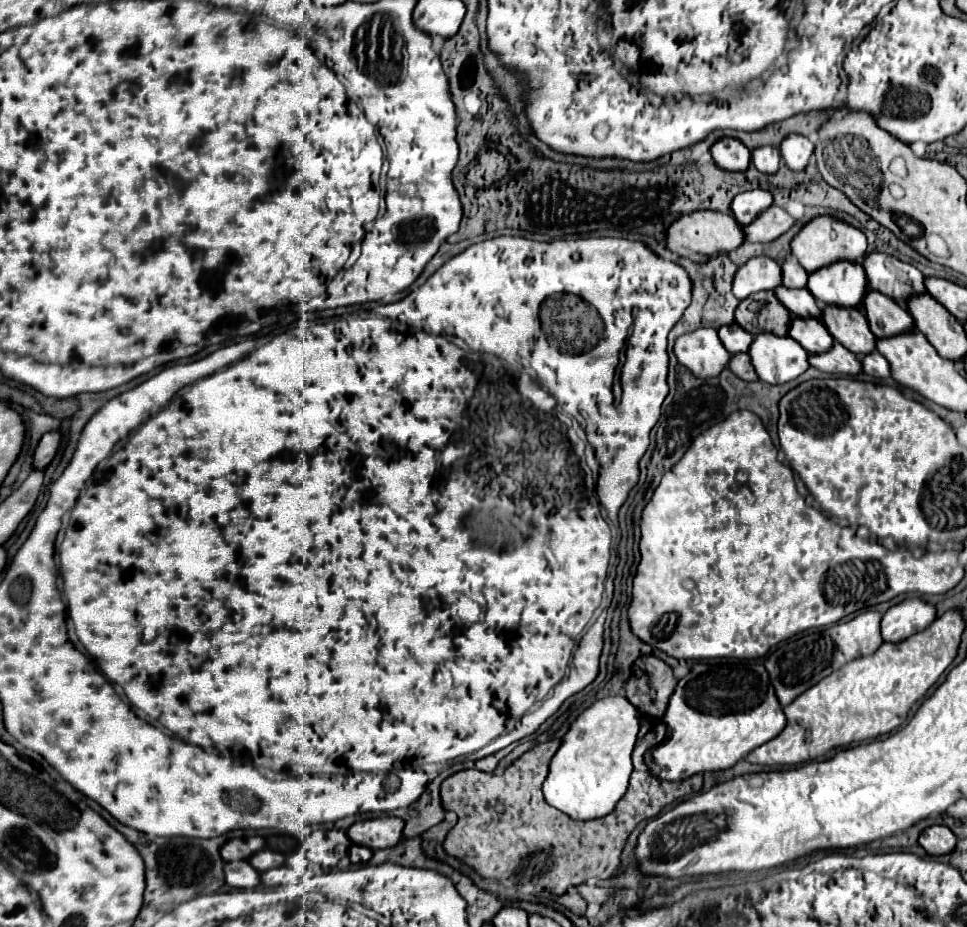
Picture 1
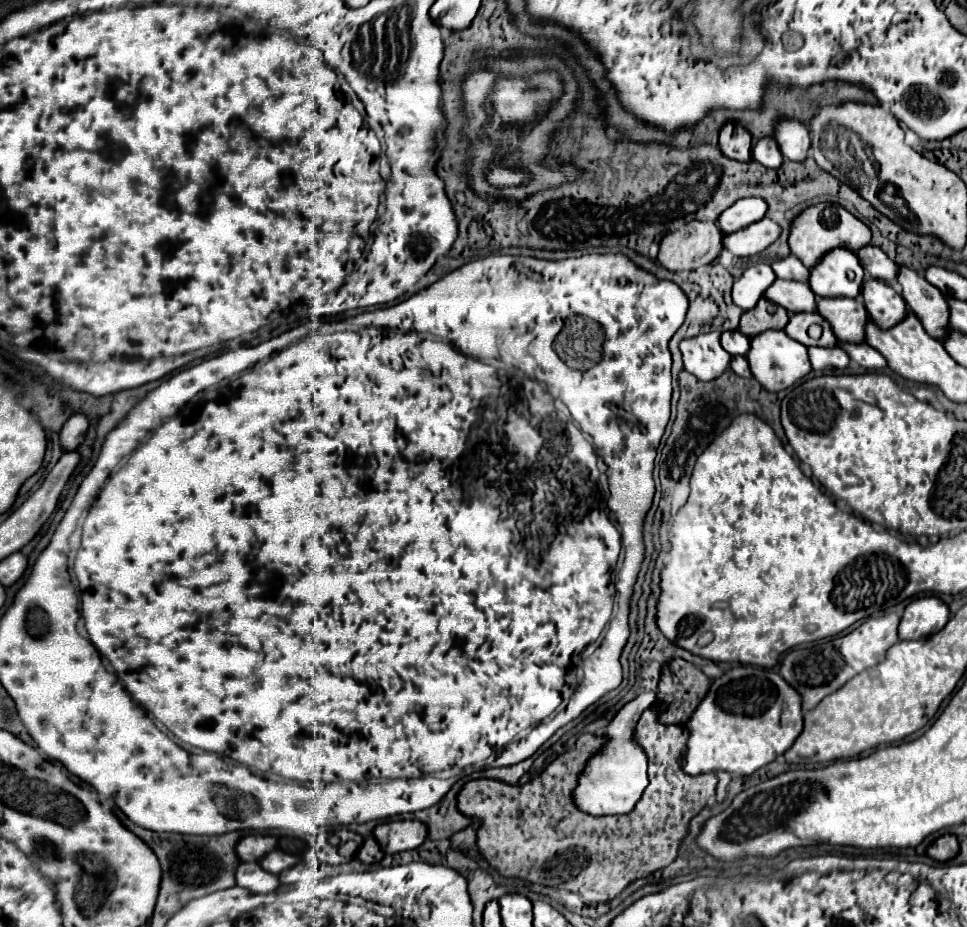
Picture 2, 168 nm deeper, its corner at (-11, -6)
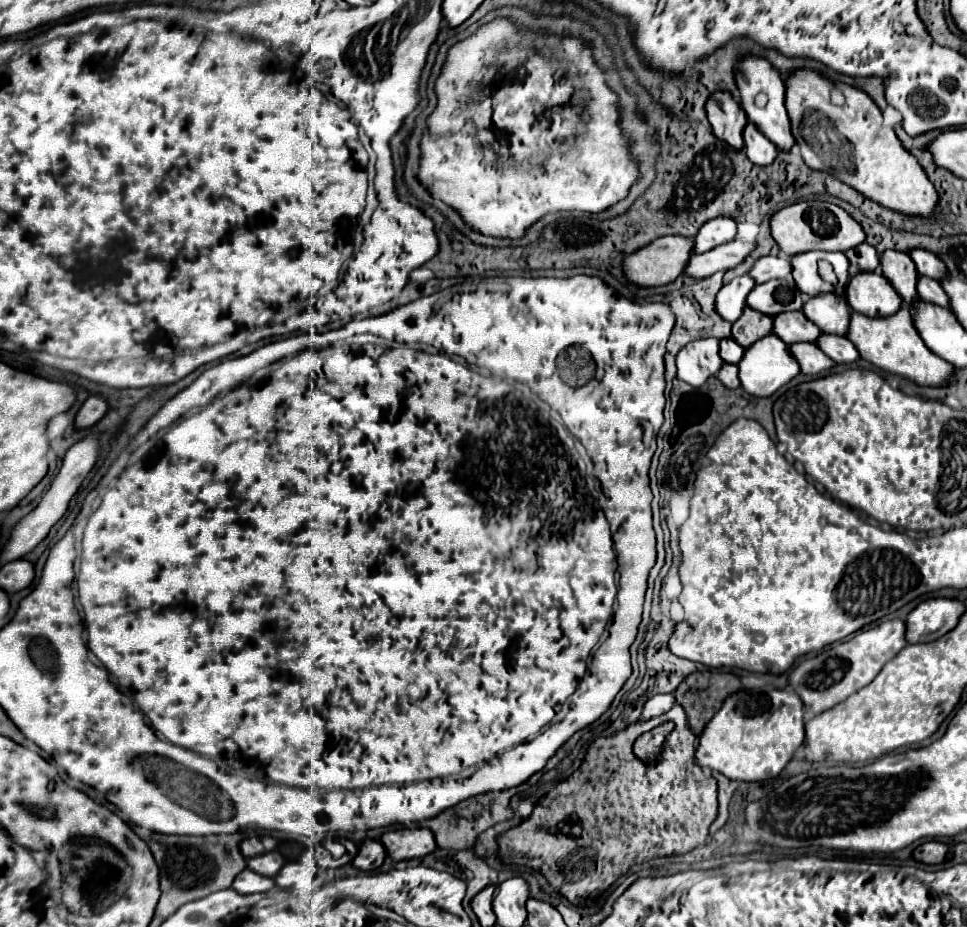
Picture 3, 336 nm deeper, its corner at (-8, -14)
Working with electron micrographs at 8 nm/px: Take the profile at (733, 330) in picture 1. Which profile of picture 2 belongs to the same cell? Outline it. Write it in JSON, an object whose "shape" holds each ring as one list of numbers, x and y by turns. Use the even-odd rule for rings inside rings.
{"shape":[[740,330,724,332,722,334,722,348,732,356,746,356,750,348,750,338,744,336]]}

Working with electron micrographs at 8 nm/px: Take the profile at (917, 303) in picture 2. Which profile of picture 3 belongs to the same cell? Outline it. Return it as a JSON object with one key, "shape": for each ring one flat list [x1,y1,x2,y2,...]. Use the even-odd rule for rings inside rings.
{"shape":[[889,250,881,254,881,272,899,292,903,302,911,304,917,298,917,270,909,254]]}

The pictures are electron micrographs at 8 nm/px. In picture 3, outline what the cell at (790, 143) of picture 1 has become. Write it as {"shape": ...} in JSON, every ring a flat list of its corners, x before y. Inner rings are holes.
{"shape":[[743,56,737,60,735,64,735,84,739,88,741,94,741,106,747,114,747,118,757,124,757,128,769,136,769,140,779,148,779,150,791,150,791,146,795,144,795,138,791,134,791,122,787,116,787,110,783,106,785,102,785,84,779,76,779,70,761,56]]}

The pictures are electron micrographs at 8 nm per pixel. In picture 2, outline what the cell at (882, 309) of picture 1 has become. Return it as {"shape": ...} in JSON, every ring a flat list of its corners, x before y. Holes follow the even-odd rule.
{"shape":[[866,280,862,288,862,296,864,296,866,310,870,314,870,320,880,330,894,328,908,314,904,298,892,286,880,280]]}

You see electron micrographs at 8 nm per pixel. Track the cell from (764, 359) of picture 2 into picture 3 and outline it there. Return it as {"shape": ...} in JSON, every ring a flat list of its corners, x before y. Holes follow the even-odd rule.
{"shape":[[769,334,765,338,757,340,757,344,749,346,745,350,741,362,737,364,737,368,739,368,741,386,753,396,771,396,775,390,779,390,783,384,787,384,791,378,795,378,799,374,799,364,791,356,789,346,783,340,779,340,775,334]]}

